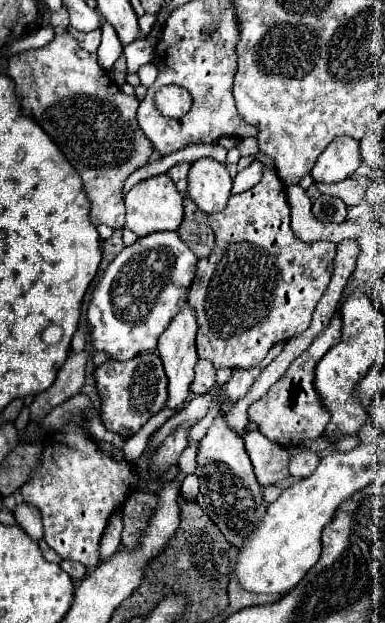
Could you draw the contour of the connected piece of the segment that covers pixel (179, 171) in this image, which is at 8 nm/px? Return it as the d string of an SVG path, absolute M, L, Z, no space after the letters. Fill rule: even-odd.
M179 163L177 167L171 167L167 171L167 175L173 179L173 183L177 185L179 191L185 191L187 189L187 171L189 171L189 163Z

